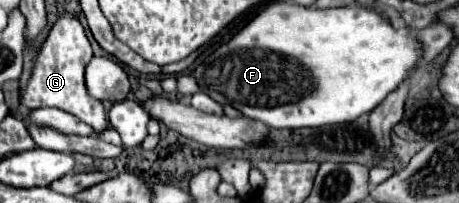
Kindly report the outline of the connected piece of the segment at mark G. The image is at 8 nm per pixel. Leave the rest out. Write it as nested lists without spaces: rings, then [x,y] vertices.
[[[61,16],[49,30],[39,54],[35,56],[31,78],[25,86],[25,90],[21,92],[21,106],[29,108],[29,110],[43,108],[43,106],[59,108],[63,112],[77,116],[85,124],[89,124],[93,128],[95,136],[99,136],[103,130],[107,130],[109,120],[107,120],[107,112],[105,112],[103,104],[99,100],[93,100],[85,92],[83,72],[91,58],[93,58],[93,50],[91,50],[91,44],[85,36],[81,22],[75,16]]]

